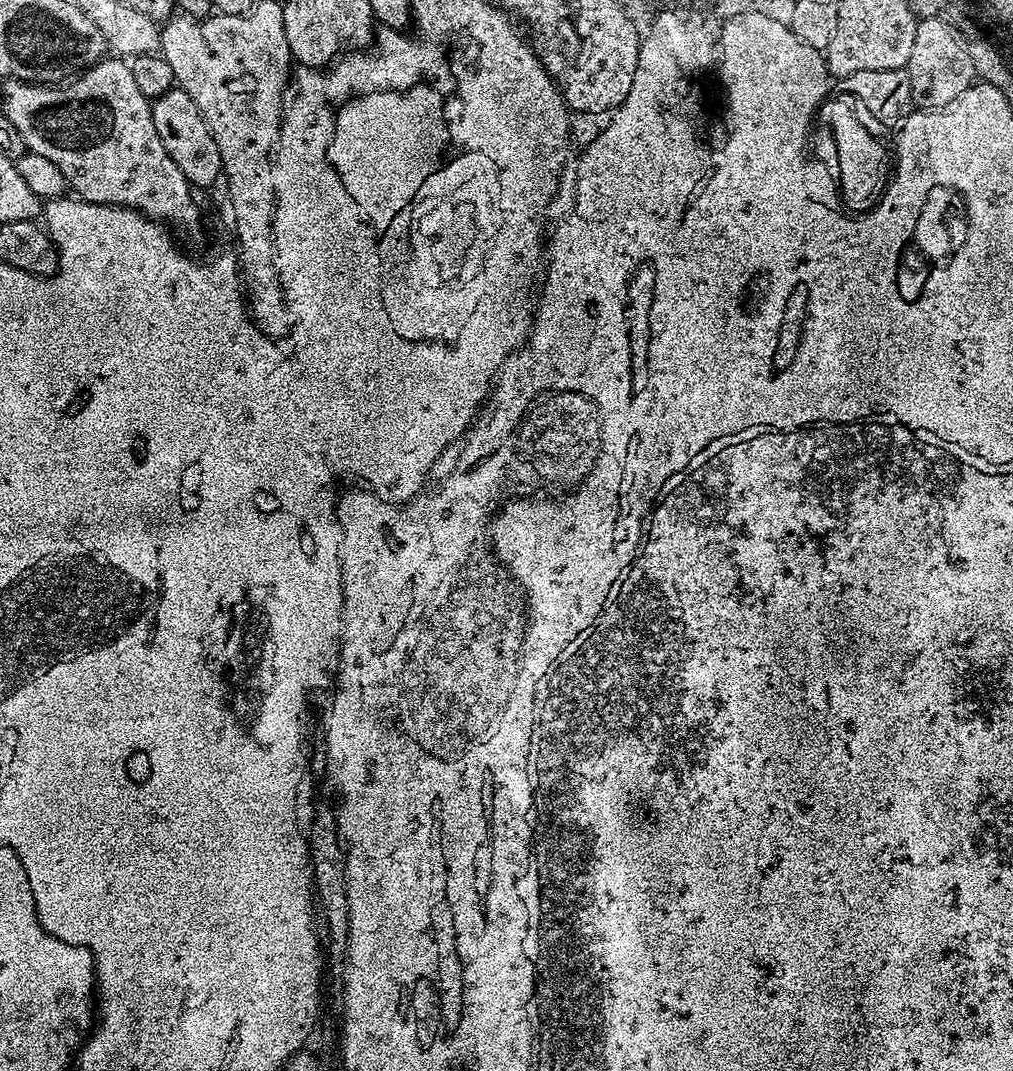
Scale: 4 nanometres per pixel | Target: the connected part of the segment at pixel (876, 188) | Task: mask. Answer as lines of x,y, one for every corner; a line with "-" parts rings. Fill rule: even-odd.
837,97
825,99
820,105
818,118
832,130
834,144
838,150
838,162
841,165
840,176
838,172
841,199
849,209
864,210
883,195
890,176
890,164
887,164
888,158
883,146
863,128
858,116
860,110
857,103
849,97

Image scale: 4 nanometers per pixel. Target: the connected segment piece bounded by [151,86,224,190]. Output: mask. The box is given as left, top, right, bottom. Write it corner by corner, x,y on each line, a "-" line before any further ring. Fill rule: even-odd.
173,86
166,94
151,101
154,130
158,130
158,138
162,138
162,146
174,158
174,166
182,170
193,189
208,188
217,179
221,179
224,171
222,154
218,150
218,142
214,142
214,134
202,118
198,106
194,106
194,98
186,94
179,86

